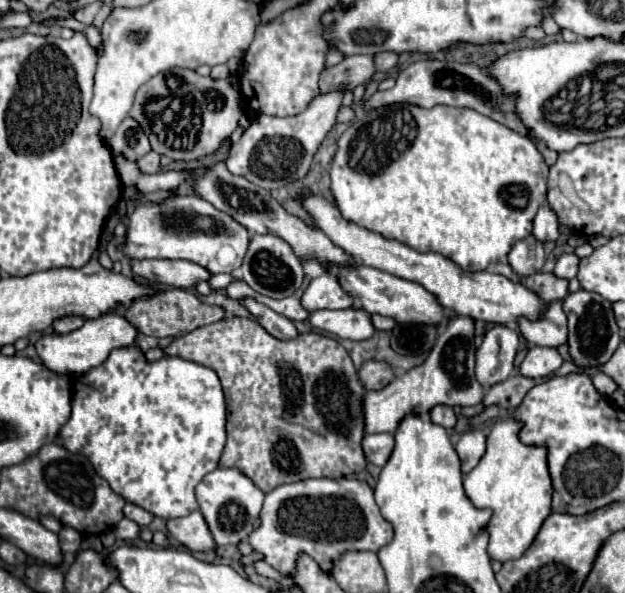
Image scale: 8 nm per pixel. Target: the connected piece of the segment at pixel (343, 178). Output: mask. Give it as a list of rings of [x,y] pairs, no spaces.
[[[389,104],[389,106],[369,110],[361,120],[353,122],[337,140],[337,152],[335,152],[333,164],[331,164],[331,192],[333,192],[337,208],[345,220],[355,222],[361,228],[367,228],[369,232],[387,236],[387,240],[399,240],[401,244],[407,244],[407,246],[415,248],[417,252],[441,254],[441,256],[453,260],[455,264],[459,264],[463,270],[477,272],[477,270],[485,270],[485,266],[489,262],[495,262],[495,260],[507,256],[517,240],[523,240],[525,236],[531,234],[537,208],[545,202],[545,196],[547,196],[547,176],[549,176],[549,168],[543,162],[543,156],[539,154],[537,146],[531,144],[531,140],[527,140],[525,136],[519,136],[517,132],[511,132],[507,126],[503,126],[471,108],[435,106],[431,110],[425,110],[425,108],[413,106],[413,104]]]

